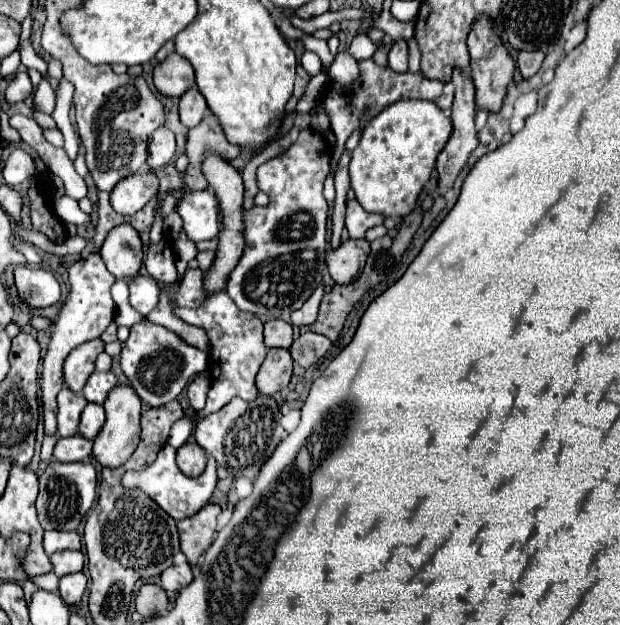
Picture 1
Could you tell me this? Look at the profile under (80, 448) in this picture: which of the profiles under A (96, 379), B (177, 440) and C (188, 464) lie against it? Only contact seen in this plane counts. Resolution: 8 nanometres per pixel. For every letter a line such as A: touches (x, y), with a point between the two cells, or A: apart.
A: apart
B: apart
C: apart

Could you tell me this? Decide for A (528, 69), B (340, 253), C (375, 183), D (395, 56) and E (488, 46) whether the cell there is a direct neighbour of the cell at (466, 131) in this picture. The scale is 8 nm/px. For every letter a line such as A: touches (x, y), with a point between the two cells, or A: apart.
A: apart
B: apart
C: touches (445, 144)
D: apart
E: touches (474, 89)

